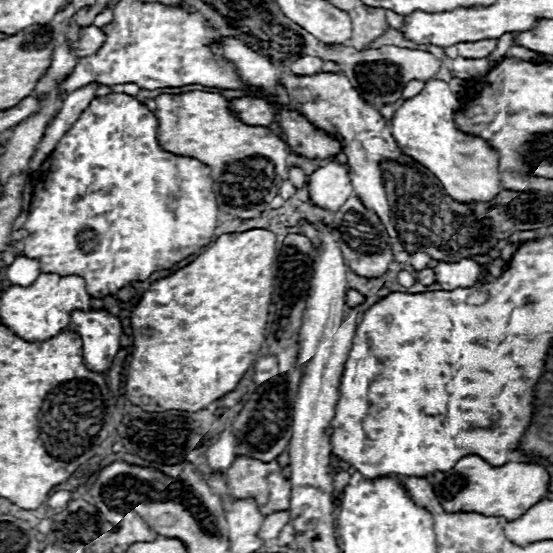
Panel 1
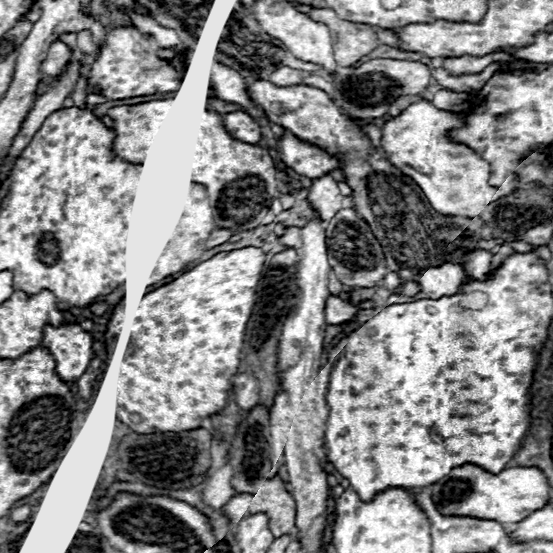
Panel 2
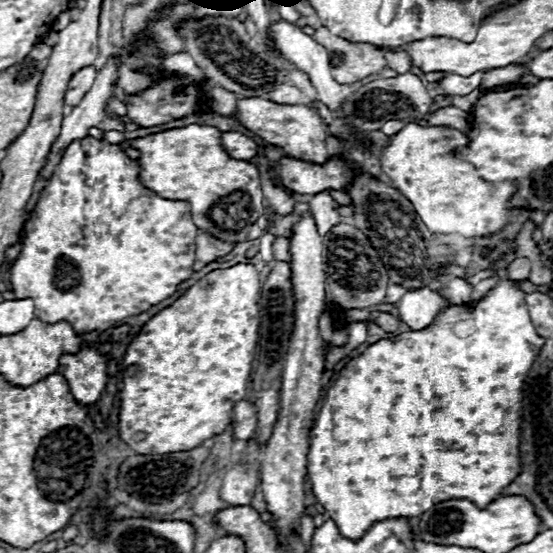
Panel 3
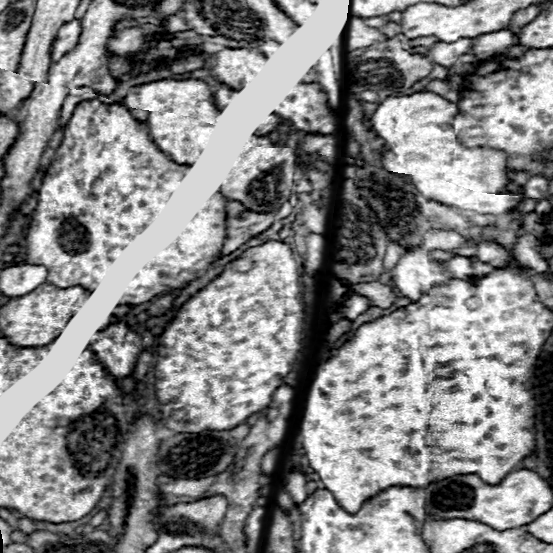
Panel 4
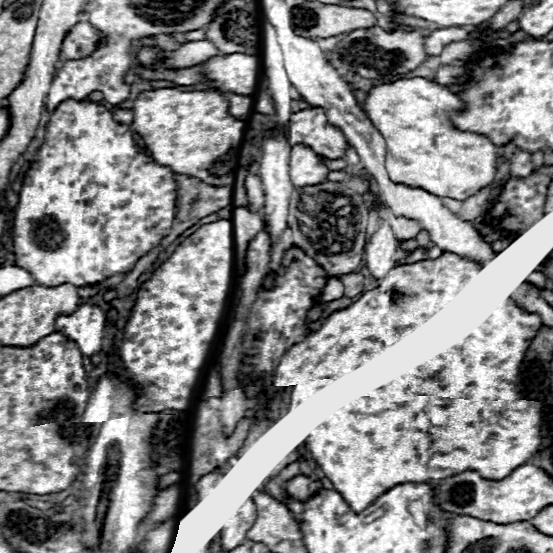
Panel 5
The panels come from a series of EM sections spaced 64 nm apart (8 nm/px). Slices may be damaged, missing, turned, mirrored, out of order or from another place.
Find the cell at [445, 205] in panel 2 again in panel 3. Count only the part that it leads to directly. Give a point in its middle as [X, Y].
[448, 193]

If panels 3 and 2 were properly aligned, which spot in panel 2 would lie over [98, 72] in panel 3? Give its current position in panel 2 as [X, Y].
[81, 43]

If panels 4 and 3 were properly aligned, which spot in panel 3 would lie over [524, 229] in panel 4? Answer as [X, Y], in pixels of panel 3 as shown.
[518, 252]

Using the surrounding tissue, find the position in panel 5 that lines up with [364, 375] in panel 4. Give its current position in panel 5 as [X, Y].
[326, 359]

